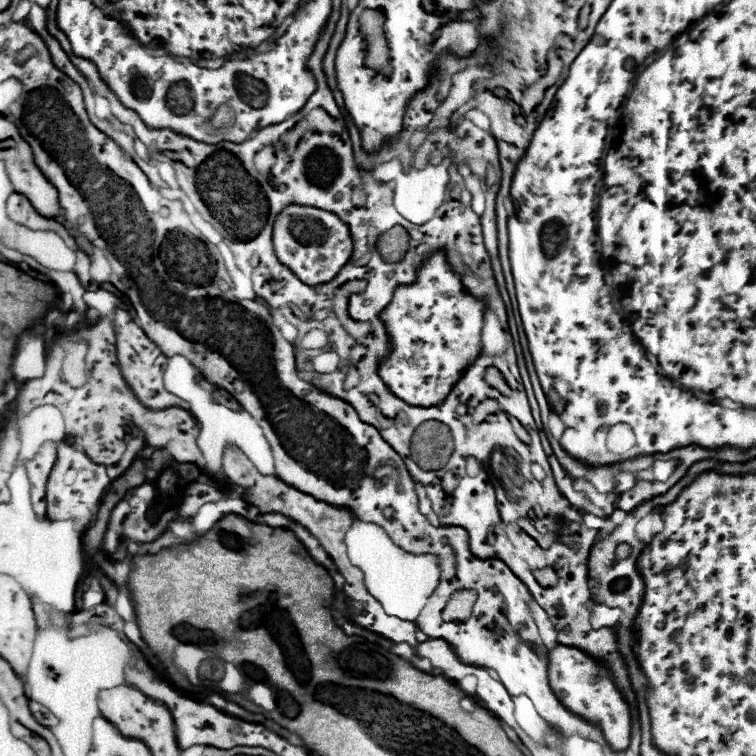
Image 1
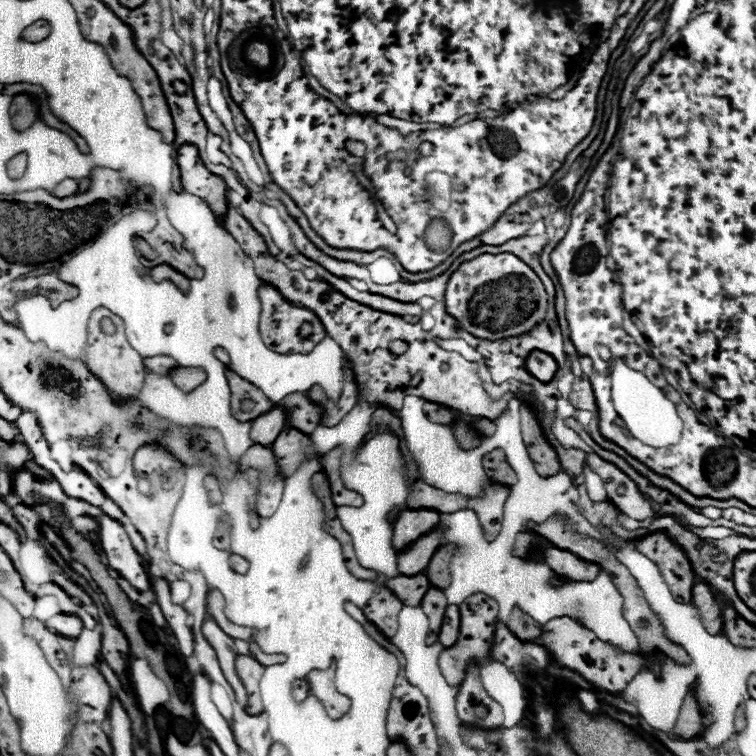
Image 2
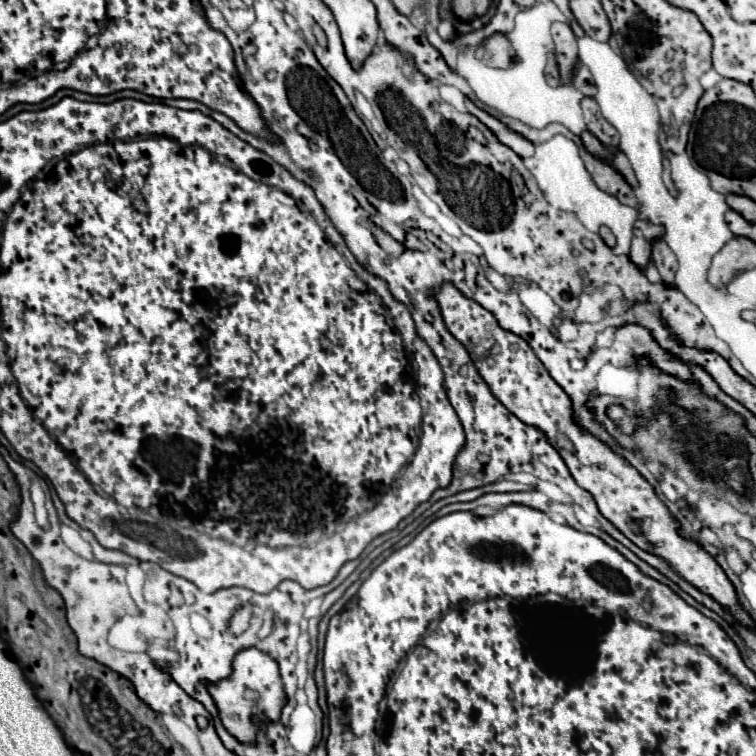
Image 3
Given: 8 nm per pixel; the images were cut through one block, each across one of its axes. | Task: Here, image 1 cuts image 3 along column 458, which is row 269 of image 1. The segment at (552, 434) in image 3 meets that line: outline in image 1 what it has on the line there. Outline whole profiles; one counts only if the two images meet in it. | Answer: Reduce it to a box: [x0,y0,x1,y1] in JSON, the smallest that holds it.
[272,204,354,286]

